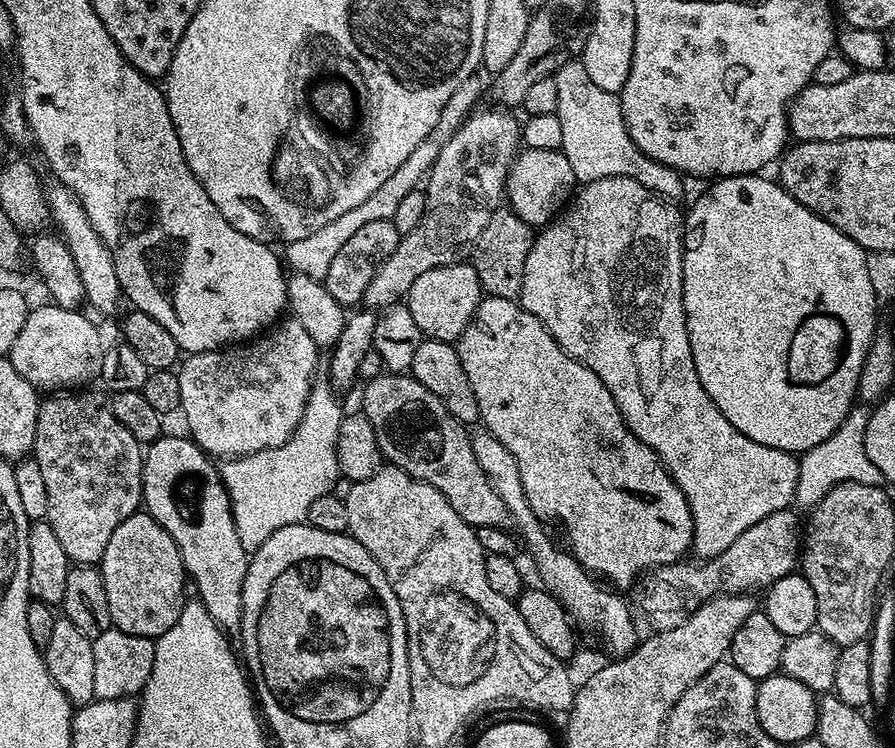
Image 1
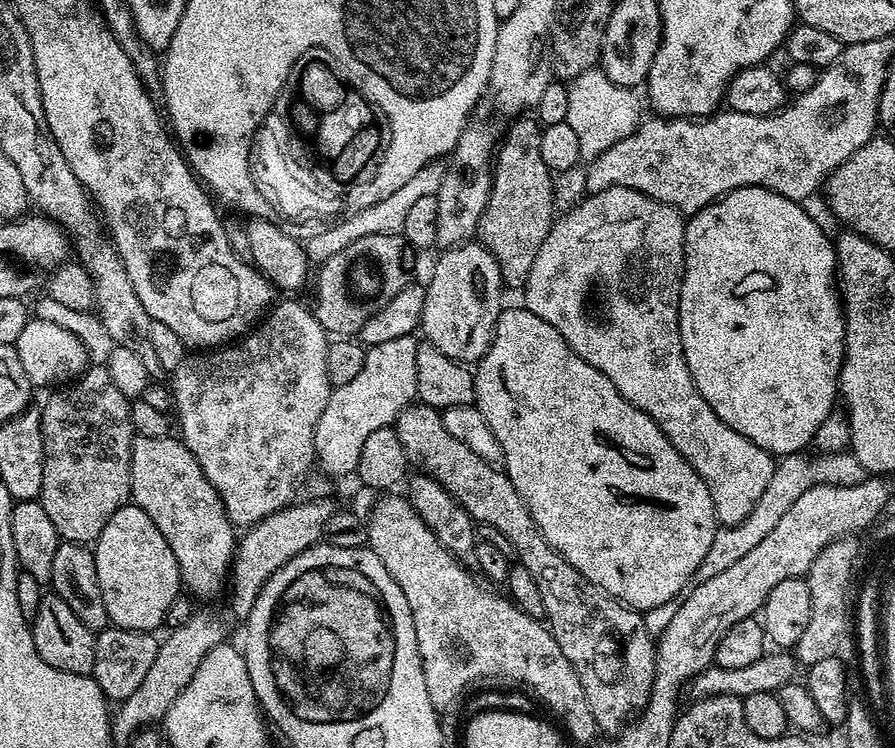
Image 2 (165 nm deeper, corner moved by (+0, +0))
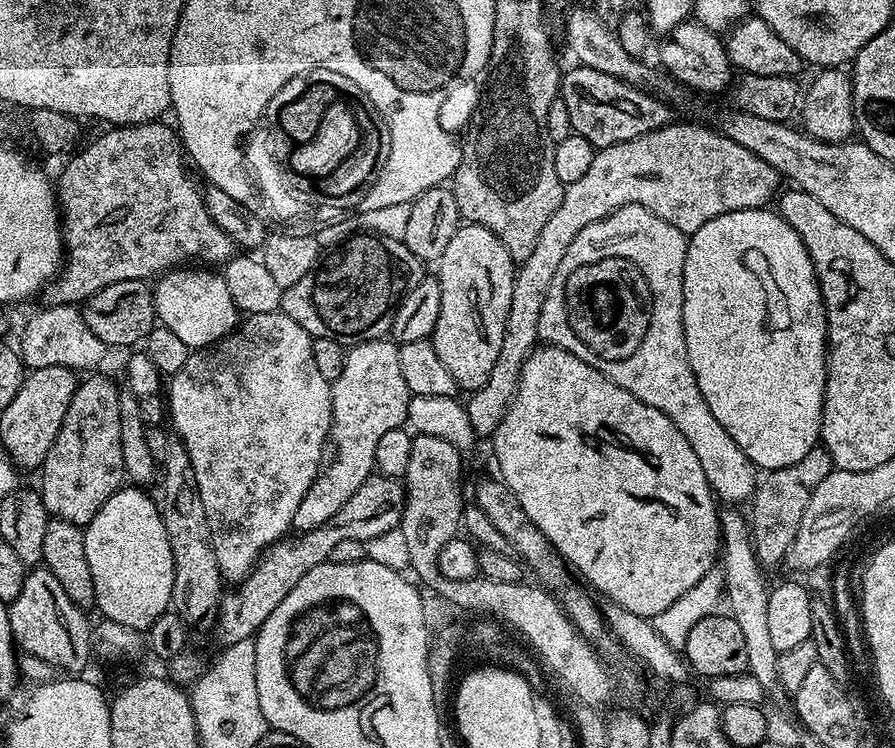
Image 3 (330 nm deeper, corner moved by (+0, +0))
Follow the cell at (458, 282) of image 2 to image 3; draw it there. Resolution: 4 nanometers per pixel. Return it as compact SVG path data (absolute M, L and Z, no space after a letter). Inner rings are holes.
M464 222L454 238L450 238L446 250L442 250L438 267L442 311L438 314L438 326L434 326L430 339L438 358L442 358L442 366L454 374L457 389L475 390L484 385L490 370L494 370L494 362L498 362L498 350L502 350L502 334L506 330L506 314L510 314L510 298L514 294L517 265L510 258L506 246L502 246L502 242L498 242L486 226Z

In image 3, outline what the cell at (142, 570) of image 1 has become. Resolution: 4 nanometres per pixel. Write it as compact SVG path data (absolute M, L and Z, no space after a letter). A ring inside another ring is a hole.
M122 486L108 499L106 506L102 506L102 510L98 510L98 514L94 514L92 521L84 528L86 562L90 562L90 575L94 577L94 594L96 595L95 611L97 613L101 612L99 615L103 617L103 619L137 630L150 629L152 624L155 623L164 612L169 611L172 602L172 591L174 590L174 554L170 554L170 538L166 538L166 526L160 517L160 505L153 497L151 500L144 492L147 491L140 486Z

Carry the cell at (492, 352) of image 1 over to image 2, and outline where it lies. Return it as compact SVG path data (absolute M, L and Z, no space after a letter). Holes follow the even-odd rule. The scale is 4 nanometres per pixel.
M523 306L505 307L501 311L496 328L492 332L492 340L475 365L474 375L476 377L474 407L480 411L482 418L486 418L490 430L494 430L494 438L498 438L500 443L503 471L508 473L508 480L514 486L514 490L518 490L522 502L530 510L534 522L542 530L548 543L591 584L598 586L605 594L619 600L627 608L634 608L643 614L651 608L657 608L677 599L693 583L702 558L706 558L706 550L710 550L710 542L714 542L718 531L718 521L706 482L697 474L694 466L690 466L686 458L682 458L682 454L674 450L670 438L666 438L666 434L662 434L660 427L645 412L638 410L638 406L626 402L626 398L618 394L614 382L610 382L606 374L594 370L590 362L583 360L568 345L566 338L562 338L562 334L558 334L558 330L550 326L550 322L538 318L538 314L534 314Z

